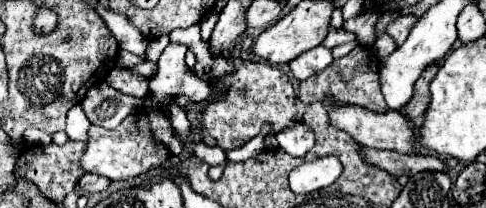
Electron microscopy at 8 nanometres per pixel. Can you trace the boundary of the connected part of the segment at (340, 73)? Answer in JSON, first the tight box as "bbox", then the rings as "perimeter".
{"bbox":[299,47,387,113],"perimeter":[[[357,47],[349,55],[335,59],[325,71],[301,81],[299,99],[303,103],[313,103],[313,101],[321,101],[325,95],[331,95],[339,103],[351,103],[351,105],[359,105],[359,107],[383,113],[387,111],[387,103],[381,95],[377,79],[379,79],[379,59],[375,51],[367,47]]]}

